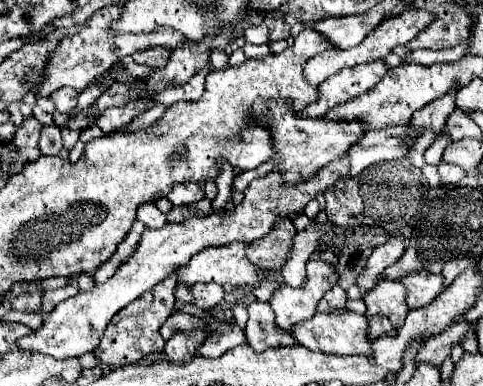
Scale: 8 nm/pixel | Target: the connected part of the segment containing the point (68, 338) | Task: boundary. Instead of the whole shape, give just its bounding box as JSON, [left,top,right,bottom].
[17,171,321,359]

